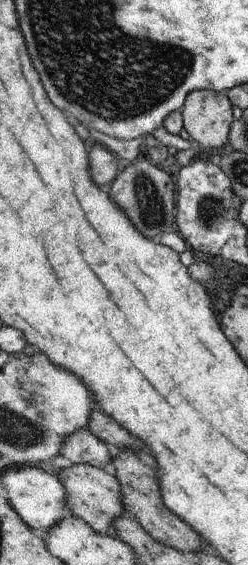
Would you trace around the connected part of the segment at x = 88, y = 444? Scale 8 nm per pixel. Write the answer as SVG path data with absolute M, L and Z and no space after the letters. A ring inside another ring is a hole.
M85 429L77 430L69 436L61 448L61 455L67 457L73 464L97 466L109 469L114 450Z

